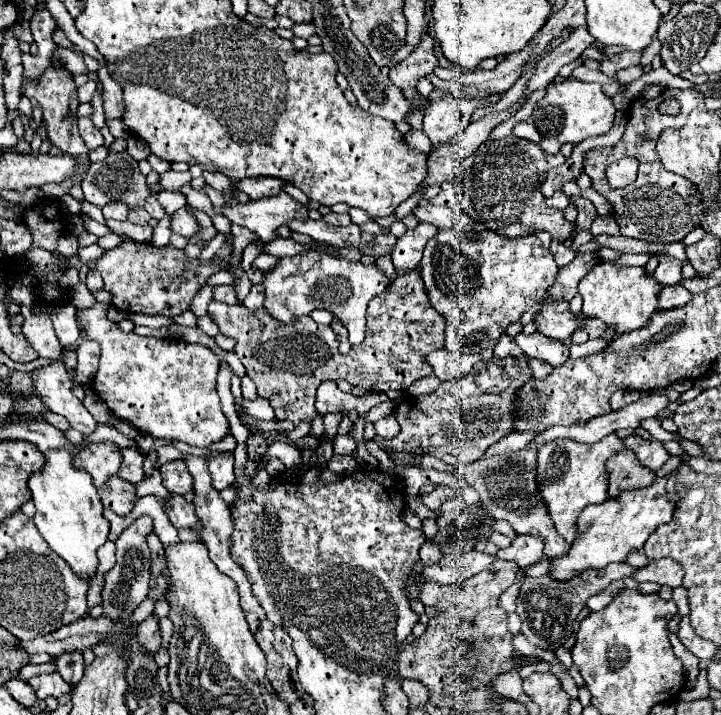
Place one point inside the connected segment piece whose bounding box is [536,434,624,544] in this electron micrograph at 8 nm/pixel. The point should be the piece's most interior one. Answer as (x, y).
(570, 476)

